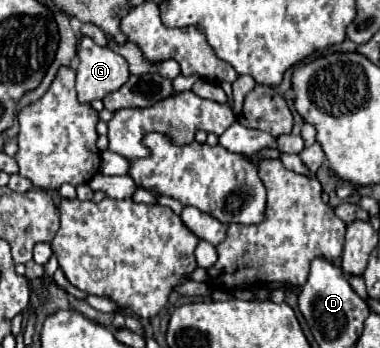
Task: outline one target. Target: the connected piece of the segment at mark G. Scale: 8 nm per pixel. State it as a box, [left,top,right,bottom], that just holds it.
[77,37,129,103]

